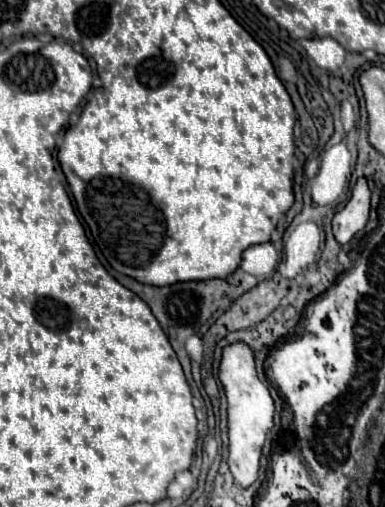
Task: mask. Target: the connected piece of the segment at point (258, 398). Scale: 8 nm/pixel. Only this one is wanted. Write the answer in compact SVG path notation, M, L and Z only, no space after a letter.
M237 342L223 350L223 360L219 368L219 380L227 396L227 416L229 416L229 470L239 488L249 488L257 480L261 448L265 444L267 432L273 428L273 398L269 390L261 384L255 370L255 356L249 346Z

